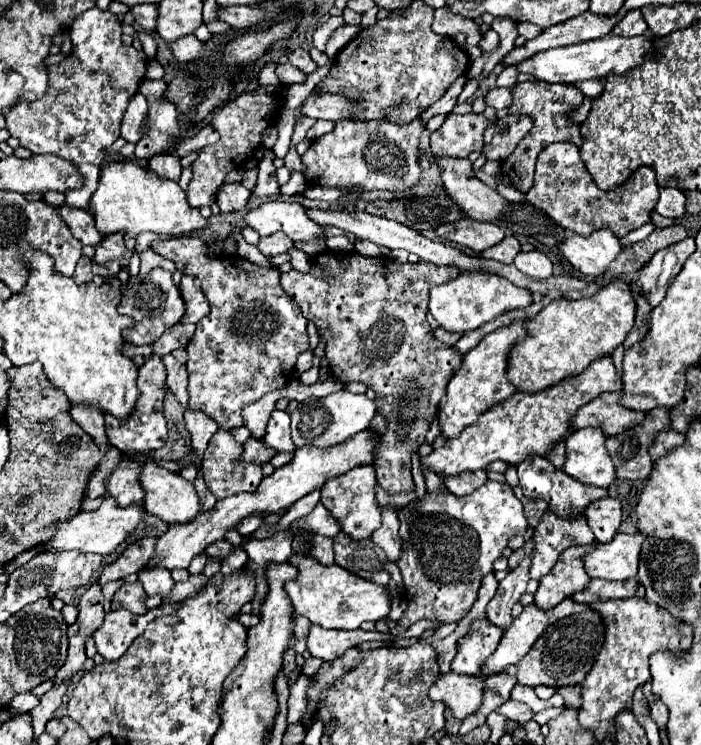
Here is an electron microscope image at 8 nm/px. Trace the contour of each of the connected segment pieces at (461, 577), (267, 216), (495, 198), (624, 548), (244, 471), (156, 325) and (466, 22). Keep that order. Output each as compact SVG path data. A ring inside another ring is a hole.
M490 480L466 496L454 496L446 488L438 488L436 492L426 494L424 498L404 506L398 512L398 516L400 516L402 556L396 560L396 564L404 580L402 596L408 602L408 608L398 620L396 628L388 630L388 634L392 636L406 632L414 622L422 618L438 620L442 624L458 622L476 602L480 580L488 572L492 572L492 562L500 558L504 546L508 546L508 538L516 534L524 534L528 526L522 512L522 502L514 496L512 488L506 482L490 482Z
M280 200L264 202L258 208L248 210L244 220L260 236L270 236L278 230L288 234L292 240L304 242L322 236L322 226L308 220L304 206L296 202L280 202Z
M438 156L436 164L440 168L448 196L452 196L452 200L456 200L456 204L464 208L470 218L482 222L500 220L508 208L508 202L496 190L488 188L476 178L472 162L468 158Z
M616 534L610 544L596 544L596 548L582 556L584 570L590 578L628 580L638 572L640 546L644 534Z
M218 430L212 438L210 444L202 456L202 472L204 472L204 480L210 488L210 492L222 500L226 496L232 494L240 494L240 492L252 492L258 488L260 480L262 480L262 466L260 464L246 464L246 462L238 462L242 458L244 446L238 444L234 440L234 436L226 430Z
M154 268L150 270L146 276L142 276L138 282L130 282L126 286L126 290L122 292L122 300L118 304L118 312L124 316L132 316L134 326L124 330L124 340L132 342L132 344L154 344L164 330L168 330L170 326L178 324L182 314L184 314L184 300L178 292L178 286L172 282L172 274L162 270L162 268Z
M448 6L434 12L432 30L436 34L446 34L446 36L454 36L458 32L464 32L466 34L466 46L478 46L478 42L482 38L480 28L474 20L464 18L460 14L452 14Z

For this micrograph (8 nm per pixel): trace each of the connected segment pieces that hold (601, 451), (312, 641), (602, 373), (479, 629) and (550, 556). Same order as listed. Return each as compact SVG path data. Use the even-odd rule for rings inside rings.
M596 428L574 430L566 440L566 462L562 470L588 486L610 486L614 476L614 464L604 448L604 432Z
M312 626L308 634L308 650L314 658L332 662L348 648L354 648L366 640L382 640L380 632L364 632L364 630L352 630L352 632L340 632L340 630L324 630L320 626Z
M602 356L594 360L584 372L570 376L552 388L546 388L536 394L514 392L510 398L486 410L478 422L466 426L462 434L454 440L446 440L442 448L432 450L430 456L422 458L422 466L430 468L442 476L456 476L464 470L480 470L486 468L494 460L502 460L506 464L520 464L520 460L528 458L528 454L548 456L550 448L566 438L570 428L570 418L578 412L580 406L588 404L602 392L620 392L622 382L616 374L612 356Z
M476 618L468 634L458 640L458 654L452 660L452 670L460 674L480 674L480 664L496 650L502 630L488 618Z
M546 510L534 528L534 550L532 550L532 566L530 578L540 580L552 570L556 564L556 556L570 548L572 544L592 544L594 536L586 524L584 512L572 518L560 518L552 510Z

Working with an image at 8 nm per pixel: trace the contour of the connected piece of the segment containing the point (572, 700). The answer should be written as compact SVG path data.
M580 685L565 686L556 690L564 698L566 708L578 710L581 706L581 688Z

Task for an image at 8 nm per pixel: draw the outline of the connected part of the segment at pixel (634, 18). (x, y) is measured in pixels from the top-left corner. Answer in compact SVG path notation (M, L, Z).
M630 10L630 12L620 20L620 24L616 24L616 28L612 30L612 34L632 38L632 36L646 34L646 30L648 30L648 24L646 24L642 12L640 12L640 10Z

